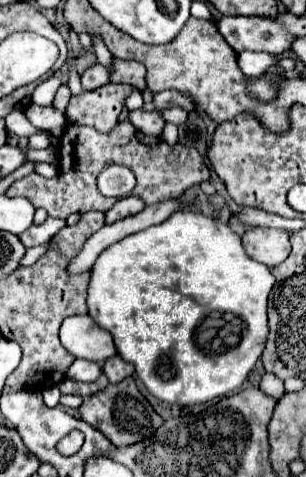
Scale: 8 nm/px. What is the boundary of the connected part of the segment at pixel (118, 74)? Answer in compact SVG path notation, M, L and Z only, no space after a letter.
M113 60L115 72L111 74L111 82L123 82L133 88L145 90L145 68L135 60Z

